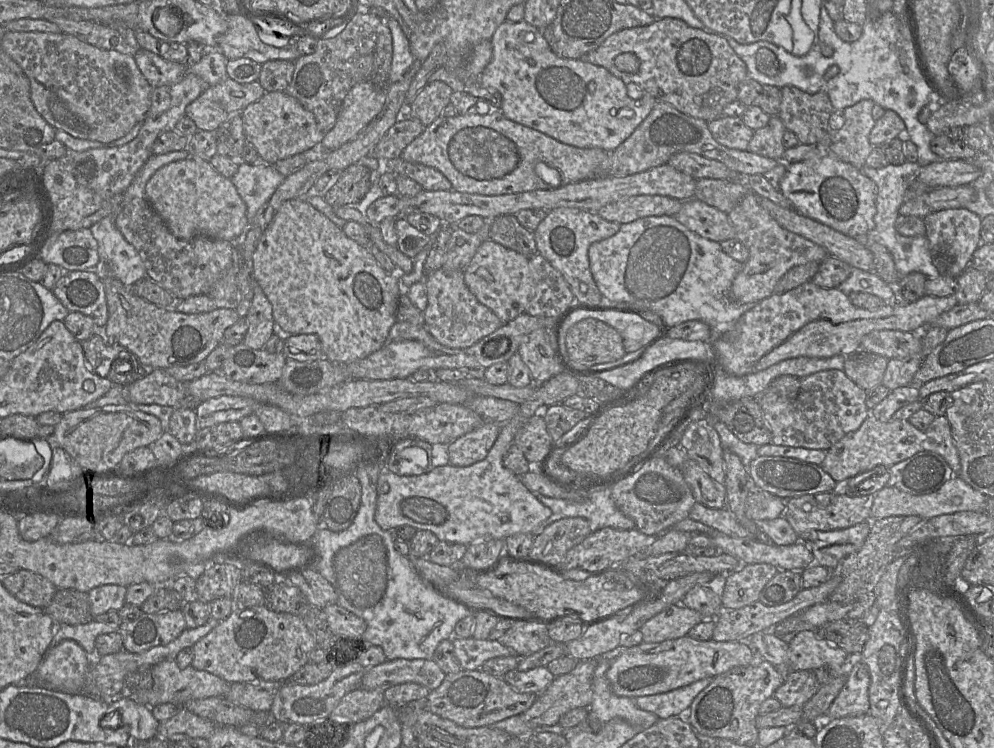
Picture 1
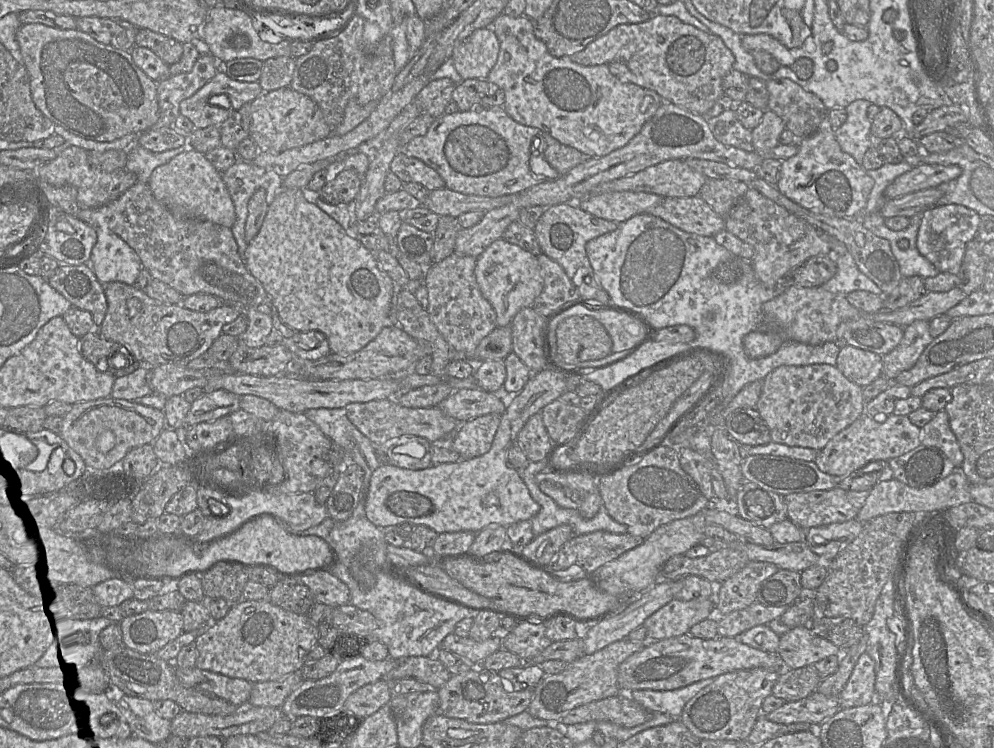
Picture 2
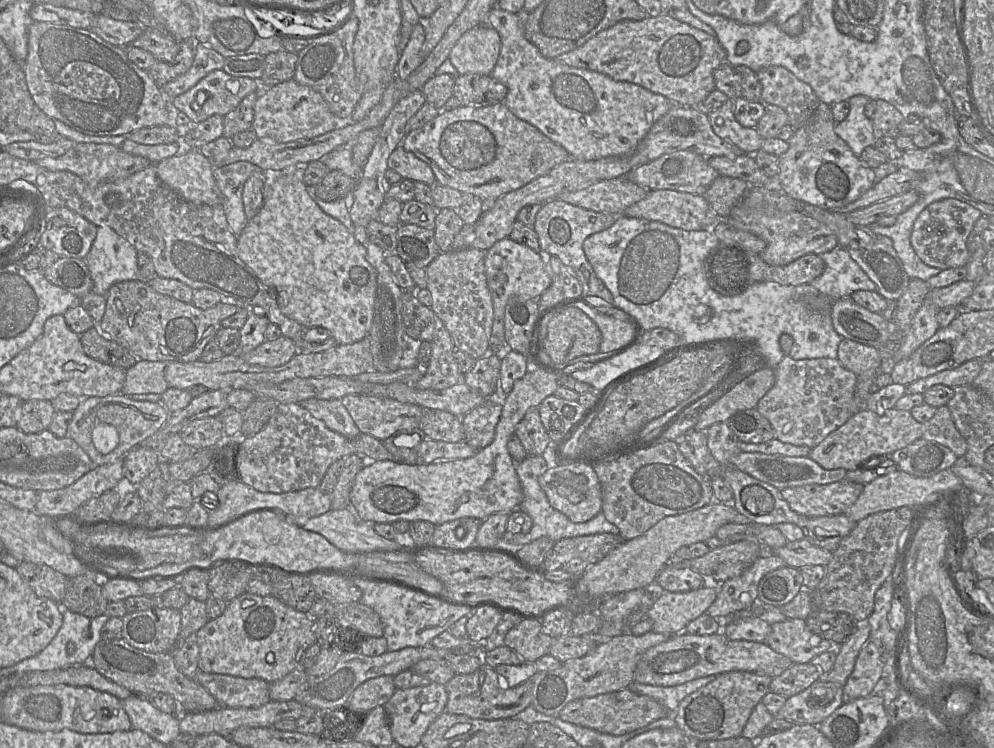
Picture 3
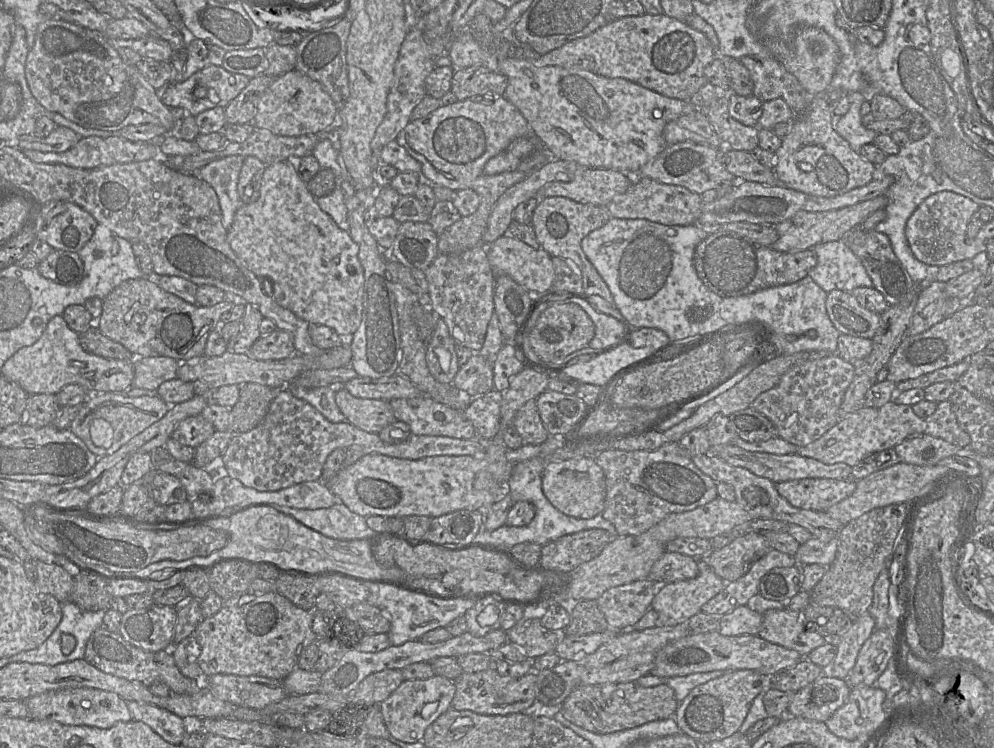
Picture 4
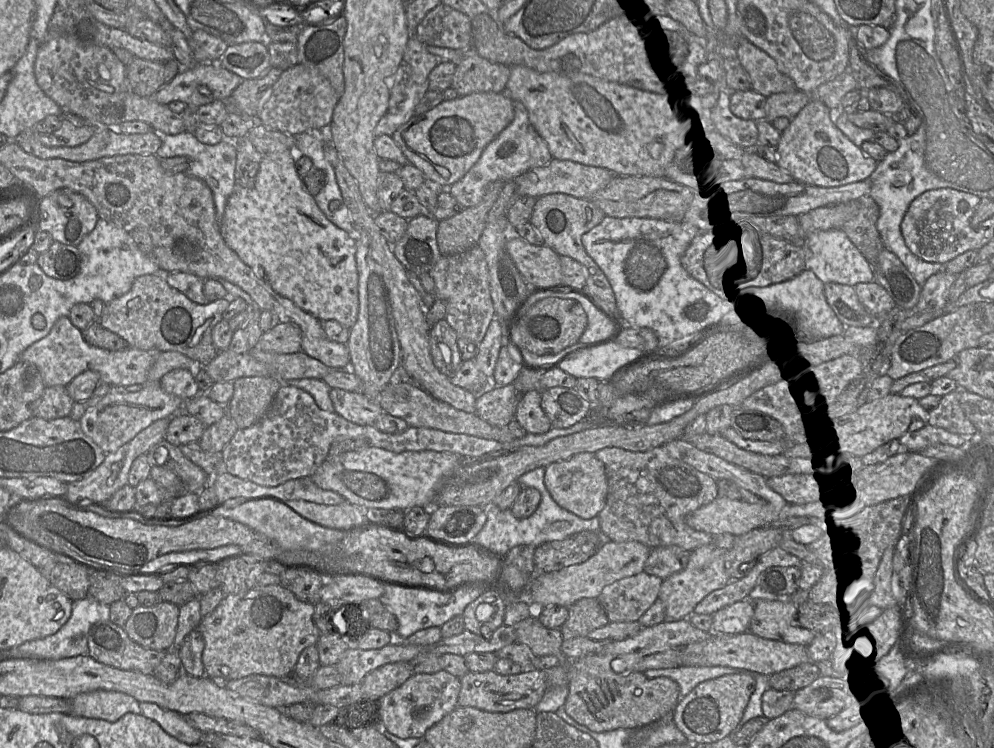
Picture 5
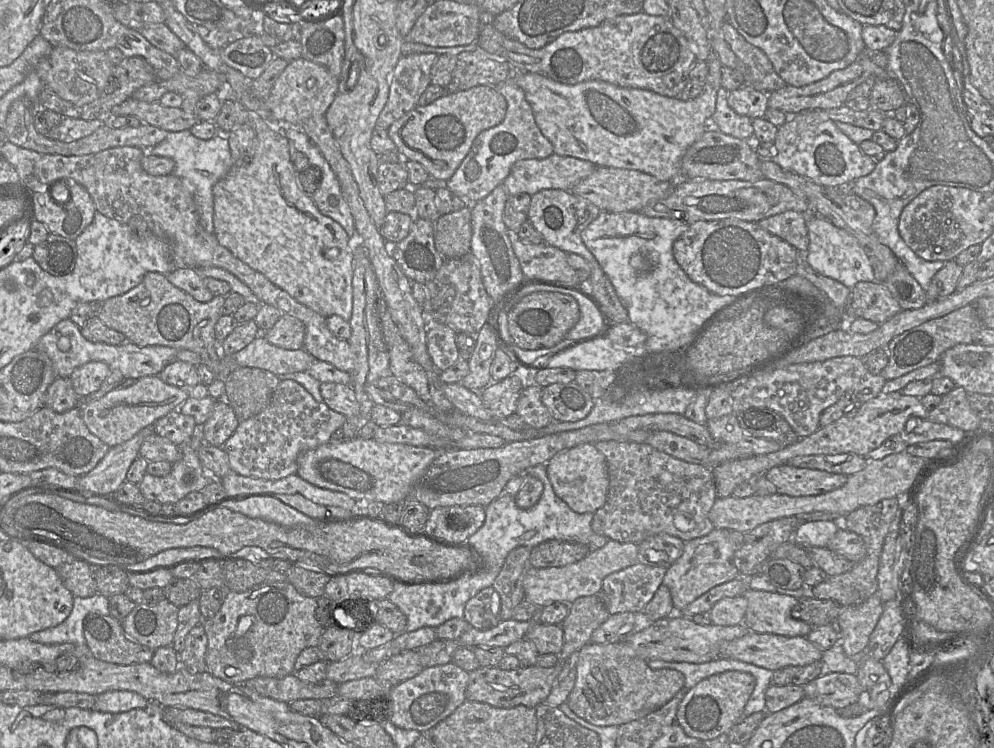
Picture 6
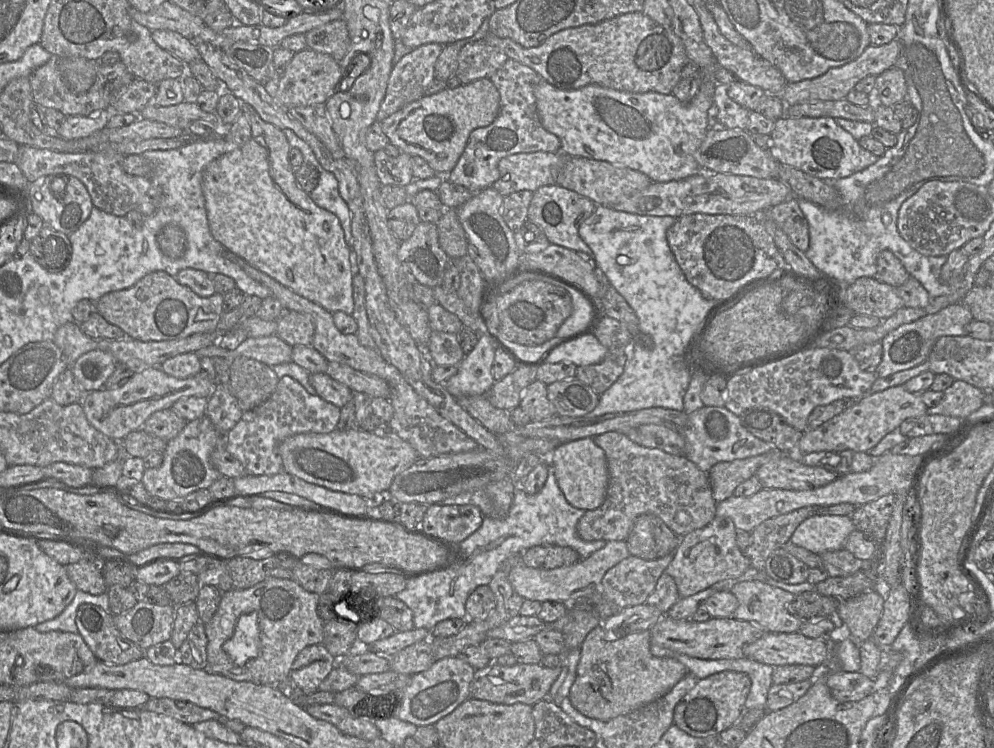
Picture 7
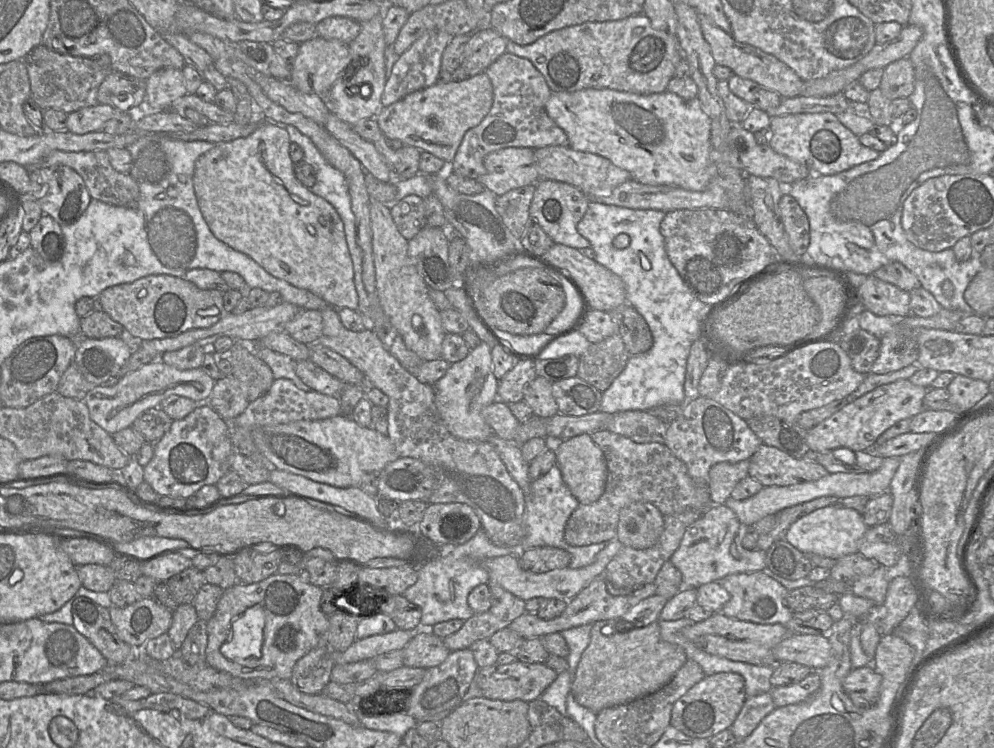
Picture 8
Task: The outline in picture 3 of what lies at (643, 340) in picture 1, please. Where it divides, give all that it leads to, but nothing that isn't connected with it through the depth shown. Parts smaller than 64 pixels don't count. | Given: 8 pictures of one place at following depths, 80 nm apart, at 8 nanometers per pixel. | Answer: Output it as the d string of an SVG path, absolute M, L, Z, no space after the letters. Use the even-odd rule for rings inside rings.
M573 303L569 307L575 307L584 312L599 327L602 333L602 341L599 352L611 352L624 349L637 335L637 326L624 317L624 320L596 312L581 303Z

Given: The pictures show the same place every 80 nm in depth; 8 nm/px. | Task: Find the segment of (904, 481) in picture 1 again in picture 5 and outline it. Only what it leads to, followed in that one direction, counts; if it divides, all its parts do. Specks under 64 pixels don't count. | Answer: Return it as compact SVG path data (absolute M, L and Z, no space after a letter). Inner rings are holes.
M925 424L915 432L906 432L899 439L899 443L909 452L920 453L927 447L937 444L947 444L954 447L967 445L973 438L951 433L943 428Z

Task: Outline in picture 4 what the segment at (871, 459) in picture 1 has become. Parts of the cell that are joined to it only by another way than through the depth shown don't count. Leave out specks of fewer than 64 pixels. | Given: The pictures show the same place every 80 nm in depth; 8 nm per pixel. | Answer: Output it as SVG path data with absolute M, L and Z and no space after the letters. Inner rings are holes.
M891 400L879 408L864 406L855 411L844 420L838 421L819 439L799 447L797 454L824 464L846 463L854 467L873 453L894 448L909 436L924 433L925 428L926 421L914 413L912 406L896 404Z

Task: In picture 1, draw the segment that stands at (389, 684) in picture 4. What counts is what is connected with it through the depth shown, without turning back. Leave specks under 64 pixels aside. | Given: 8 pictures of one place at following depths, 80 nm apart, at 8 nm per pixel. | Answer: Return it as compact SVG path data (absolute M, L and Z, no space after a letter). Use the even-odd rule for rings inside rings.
M359 687L347 693L333 709L329 719L335 723L356 724L370 718L385 705L384 691L385 690L366 690Z

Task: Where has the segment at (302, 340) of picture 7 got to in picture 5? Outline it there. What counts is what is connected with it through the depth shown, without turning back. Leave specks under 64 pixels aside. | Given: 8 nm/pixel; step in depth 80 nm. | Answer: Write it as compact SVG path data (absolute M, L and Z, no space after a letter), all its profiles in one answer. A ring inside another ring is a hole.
M279 323L264 332L256 348L277 354L293 354L301 351L302 334L300 329L290 323Z

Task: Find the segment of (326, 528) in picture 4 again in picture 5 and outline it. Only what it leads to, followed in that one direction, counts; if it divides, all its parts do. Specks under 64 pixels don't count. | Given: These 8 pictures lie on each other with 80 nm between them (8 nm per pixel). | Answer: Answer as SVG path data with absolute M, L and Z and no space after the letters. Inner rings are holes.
M281 500L304 518L319 525L351 530L355 527L371 526L361 507L344 501L337 505L326 505L306 500Z

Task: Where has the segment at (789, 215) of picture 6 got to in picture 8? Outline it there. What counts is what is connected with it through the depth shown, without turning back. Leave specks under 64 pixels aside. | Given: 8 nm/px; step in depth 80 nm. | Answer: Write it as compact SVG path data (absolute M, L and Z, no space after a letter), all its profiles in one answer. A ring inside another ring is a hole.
M789 194L781 197L779 212L791 249L796 255L803 256L810 243L808 217L798 202Z

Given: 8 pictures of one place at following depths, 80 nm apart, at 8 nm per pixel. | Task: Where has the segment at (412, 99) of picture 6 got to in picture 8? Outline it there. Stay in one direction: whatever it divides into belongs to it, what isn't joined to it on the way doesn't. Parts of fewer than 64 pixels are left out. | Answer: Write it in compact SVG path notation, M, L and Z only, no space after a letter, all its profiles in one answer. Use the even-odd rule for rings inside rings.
M427 31L419 37L394 64L382 95L382 107L387 107L406 95L436 83L441 71L442 53L452 36L444 31Z

